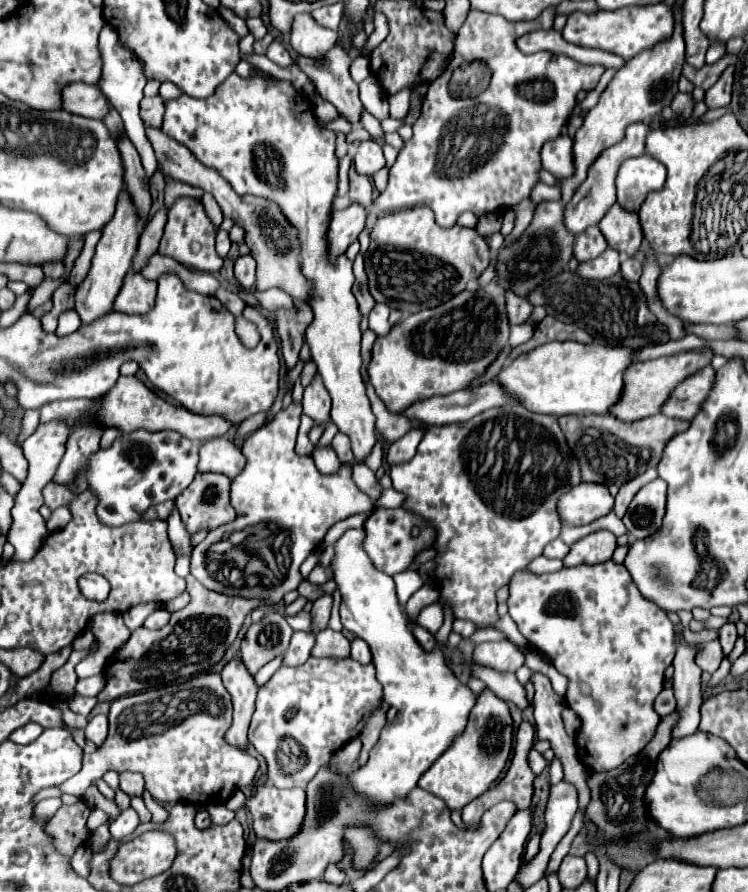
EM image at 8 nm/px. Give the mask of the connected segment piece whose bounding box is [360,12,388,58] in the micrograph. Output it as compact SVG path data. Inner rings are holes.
M378 12L378 14L374 14L374 32L368 36L368 40L366 40L366 44L362 46L362 50L360 50L360 56L364 56L364 58L368 58L370 56L370 52L384 40L388 36L388 22L384 20L384 16Z

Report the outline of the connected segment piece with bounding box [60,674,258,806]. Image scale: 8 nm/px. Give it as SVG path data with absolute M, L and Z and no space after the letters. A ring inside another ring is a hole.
M202 674L182 684L116 698L110 704L108 714L108 740L104 740L104 744L96 752L84 754L82 770L68 782L60 784L60 790L66 794L80 796L92 784L92 780L102 778L106 770L130 770L140 772L144 776L148 792L160 803L186 802L194 806L226 804L234 790L250 786L258 772L258 760L254 756L250 756L240 746L232 746L224 740L224 734L230 724L232 702L228 690L224 690L220 674Z

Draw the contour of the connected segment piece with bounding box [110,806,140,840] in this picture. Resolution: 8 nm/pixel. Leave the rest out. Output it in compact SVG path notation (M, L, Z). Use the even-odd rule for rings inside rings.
M130 806L130 808L122 810L122 814L120 814L120 818L116 818L116 822L112 822L110 832L112 832L112 836L114 836L114 838L122 840L122 838L130 836L130 834L136 830L136 826L138 826L138 824L140 824L138 814L136 814L136 810Z

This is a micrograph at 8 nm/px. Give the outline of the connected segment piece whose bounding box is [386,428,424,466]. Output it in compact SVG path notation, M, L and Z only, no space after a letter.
M412 428L400 440L392 442L390 448L388 448L388 454L386 454L388 464L394 466L394 464L408 462L414 456L414 452L416 452L422 436L424 436L424 428Z

